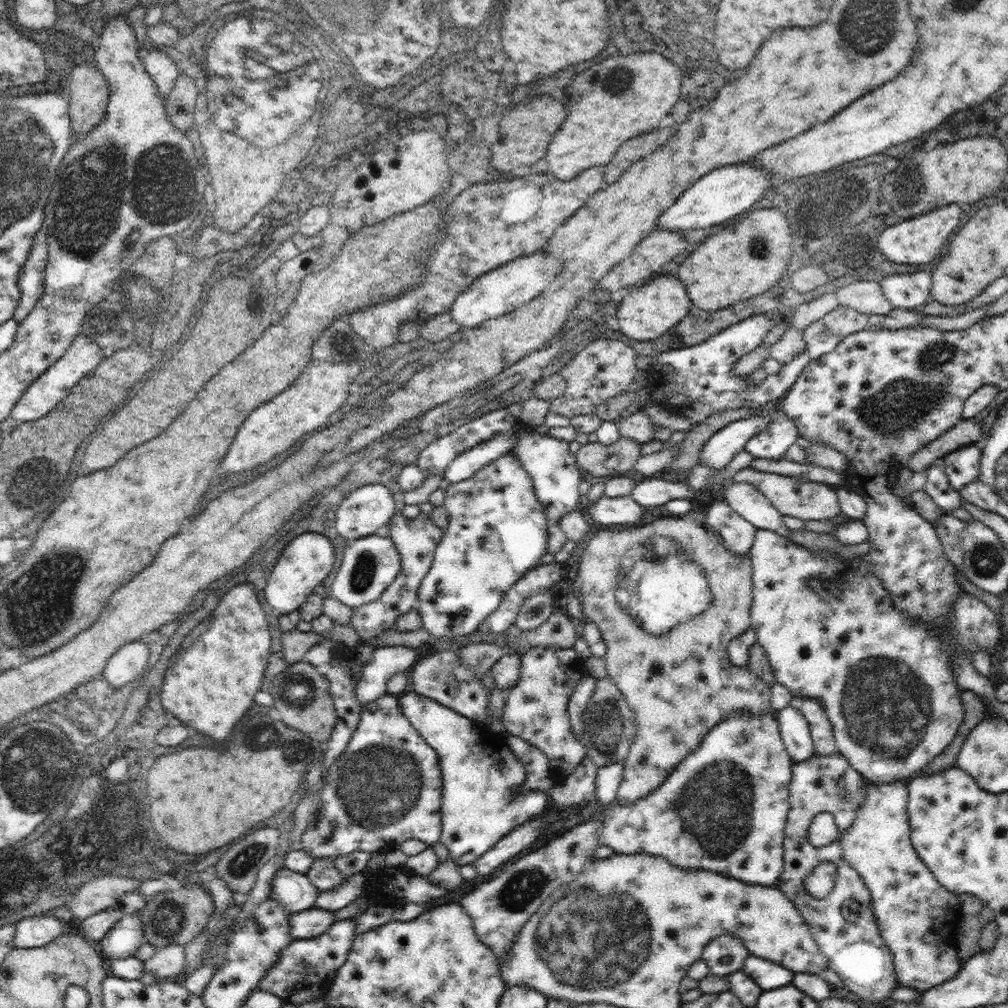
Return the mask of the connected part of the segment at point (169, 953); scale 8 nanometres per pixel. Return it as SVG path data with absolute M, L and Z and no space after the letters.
M170 943L155 950L154 956L144 963L144 970L152 971L158 980L177 981L186 964L185 945Z

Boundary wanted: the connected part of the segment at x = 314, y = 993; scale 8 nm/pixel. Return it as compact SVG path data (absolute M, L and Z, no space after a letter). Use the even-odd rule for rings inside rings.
M351 917L334 921L324 934L295 939L283 949L282 955L278 956L278 962L265 973L266 976L257 988L266 989L280 996L284 1004L302 1004L318 997L322 991L331 987L336 971L347 959L356 935L354 928L356 928L356 917Z

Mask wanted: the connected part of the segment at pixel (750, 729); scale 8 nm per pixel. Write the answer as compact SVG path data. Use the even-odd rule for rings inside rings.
M736 712L706 734L702 744L682 759L660 788L630 806L614 802L602 823L600 840L616 853L662 856L680 868L706 869L728 874L744 883L774 885L784 870L783 840L790 813L789 786L793 760L781 740L773 714Z

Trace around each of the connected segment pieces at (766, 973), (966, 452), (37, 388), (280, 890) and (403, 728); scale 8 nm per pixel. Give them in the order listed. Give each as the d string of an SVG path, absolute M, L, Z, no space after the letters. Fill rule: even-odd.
M750 955L744 960L741 969L764 991L786 986L792 982L792 976L794 976L794 972L790 972L781 964L754 955Z
M979 443L961 446L944 456L940 463L954 489L959 491L978 477L980 456L982 456L982 446Z
M80 332L79 336L72 342L70 348L51 364L46 372L43 372L20 396L20 400L14 404L11 410L11 417L18 422L35 421L46 416L59 402L62 402L69 394L72 388L78 384L78 381L85 377L88 372L92 372L103 359L103 350L89 336Z
M282 866L272 880L270 897L276 899L288 913L297 913L314 907L320 891L302 873Z
M386 694L370 702L370 704L362 709L360 722L358 727L356 727L355 734L350 738L346 750L342 751L342 755L338 756L338 760L328 770L326 781L324 781L322 789L317 792L318 800L320 800L318 801L317 816L313 816L313 822L309 822L306 831L302 833L302 841L300 841L301 849L308 852L313 859L327 858L335 860L335 858L342 856L342 854L350 854L350 852L356 852L356 850L386 854L394 849L400 849L400 844L410 838L418 838L427 845L432 846L439 841L441 836L442 784L442 769L440 768L440 761L438 761L436 751L422 739L416 728L404 716L399 706L399 696Z

